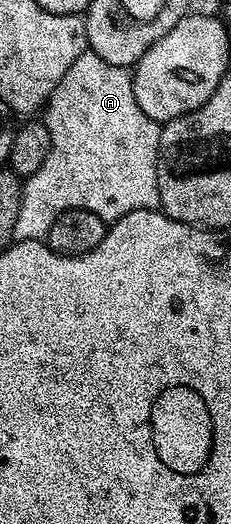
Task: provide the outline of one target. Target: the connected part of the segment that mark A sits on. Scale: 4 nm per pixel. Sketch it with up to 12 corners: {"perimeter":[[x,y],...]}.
{"perimeter":[[83,53],[45,106],[51,150],[16,238],[70,209],[158,210],[160,122]]}

